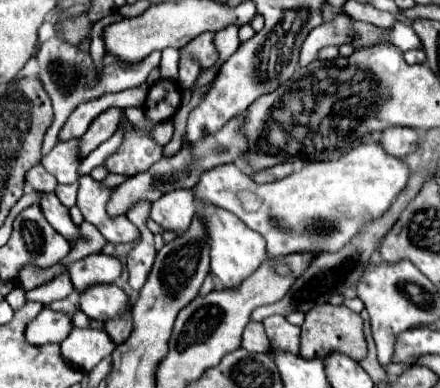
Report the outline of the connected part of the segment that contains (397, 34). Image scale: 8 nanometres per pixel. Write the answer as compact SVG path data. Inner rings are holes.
M394 23L388 29L388 35L384 35L382 43L392 43L396 45L400 51L410 51L410 49L422 49L420 39L416 37L416 33L412 31L412 27L404 25L404 23Z

